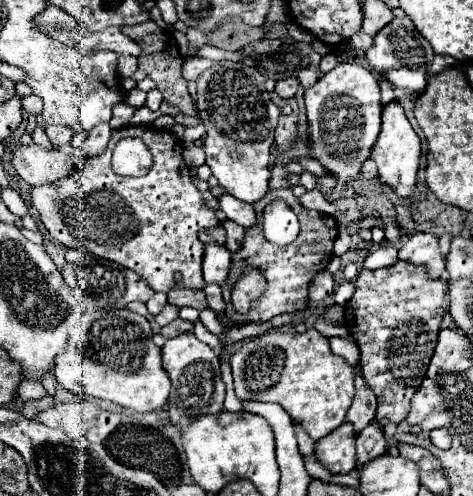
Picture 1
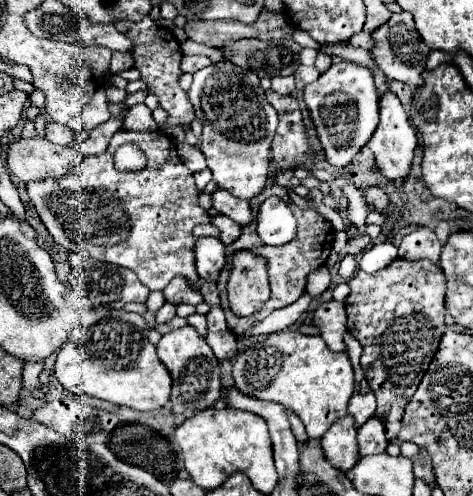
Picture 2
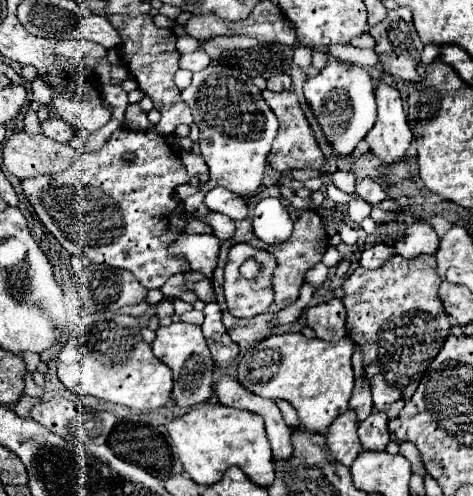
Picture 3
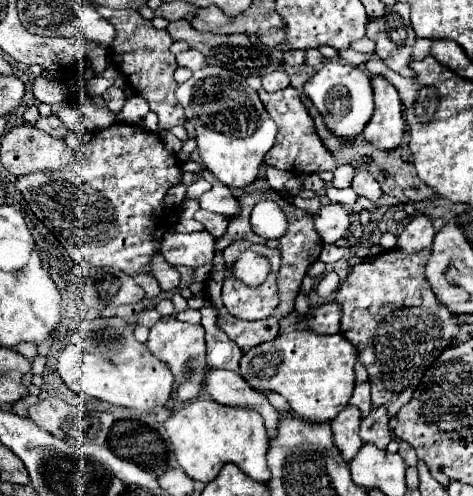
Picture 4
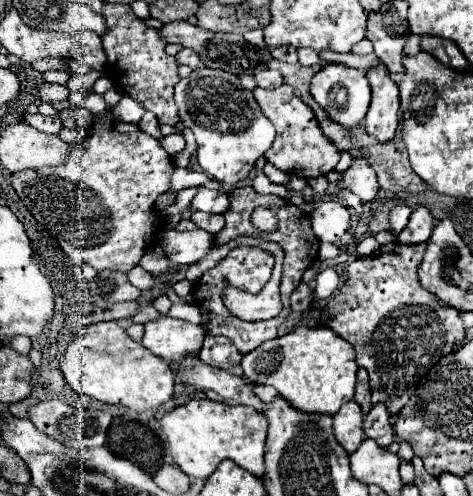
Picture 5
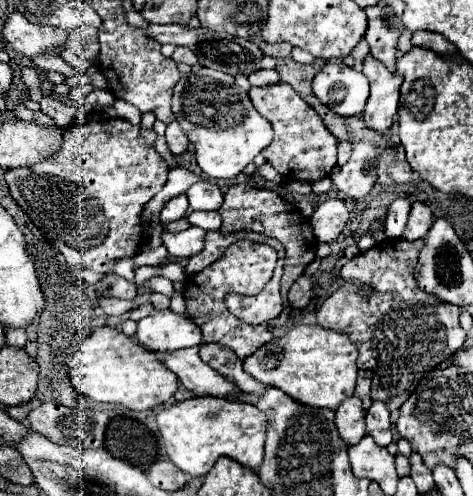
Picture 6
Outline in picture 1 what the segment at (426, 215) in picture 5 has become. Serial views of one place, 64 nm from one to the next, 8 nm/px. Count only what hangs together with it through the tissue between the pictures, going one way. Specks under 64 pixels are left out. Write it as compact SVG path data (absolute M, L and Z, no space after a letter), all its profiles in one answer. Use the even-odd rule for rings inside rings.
M414 232L406 244L398 250L398 258L412 264L424 264L432 278L440 278L444 272L444 258L440 254L438 238L426 232Z

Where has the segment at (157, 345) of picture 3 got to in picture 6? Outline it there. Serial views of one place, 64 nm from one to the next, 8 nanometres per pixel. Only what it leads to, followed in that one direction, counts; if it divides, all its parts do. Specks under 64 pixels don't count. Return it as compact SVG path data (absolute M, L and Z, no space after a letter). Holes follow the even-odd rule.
M154 310L150 316L138 320L136 338L148 350L178 350L198 346L202 342L200 328L186 316L166 310Z

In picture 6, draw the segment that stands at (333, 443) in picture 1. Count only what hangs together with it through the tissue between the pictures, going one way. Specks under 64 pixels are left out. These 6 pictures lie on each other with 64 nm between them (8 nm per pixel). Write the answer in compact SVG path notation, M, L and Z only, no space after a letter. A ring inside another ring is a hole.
M358 396L346 398L338 408L336 408L336 428L340 432L340 438L350 446L358 444L360 438L366 434L366 424L364 424L364 408L362 400Z

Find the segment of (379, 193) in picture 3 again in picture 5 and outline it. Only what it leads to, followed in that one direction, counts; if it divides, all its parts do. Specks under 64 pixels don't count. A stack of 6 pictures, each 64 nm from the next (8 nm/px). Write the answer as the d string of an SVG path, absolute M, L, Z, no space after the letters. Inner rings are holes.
M356 156L346 172L332 170L326 178L336 186L354 192L362 202L376 198L376 192L378 192L376 172L368 164L366 156Z

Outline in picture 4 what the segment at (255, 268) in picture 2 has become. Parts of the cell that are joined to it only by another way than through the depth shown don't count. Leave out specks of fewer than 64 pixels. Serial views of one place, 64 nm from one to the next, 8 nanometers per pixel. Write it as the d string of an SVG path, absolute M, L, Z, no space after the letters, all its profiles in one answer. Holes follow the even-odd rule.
M236 240L236 242L232 242L232 244L222 252L224 262L232 264L232 260L236 260L242 250L256 250L256 252L262 254L262 256L270 256L270 266L272 266L272 268L270 268L270 274L268 274L266 282L264 282L260 288L256 288L256 290L246 288L246 286L240 284L236 278L230 278L230 276L228 276L228 278L224 280L222 298L224 298L224 304L226 304L226 308L228 308L228 312L230 312L232 316L236 316L236 318L240 318L240 320L264 320L264 318L272 316L272 312L278 308L278 302L280 302L280 300L278 300L278 286L276 286L276 278L278 278L278 270L280 270L280 252L278 252L276 248L268 248L266 244L254 244L254 242L248 242L248 240Z

